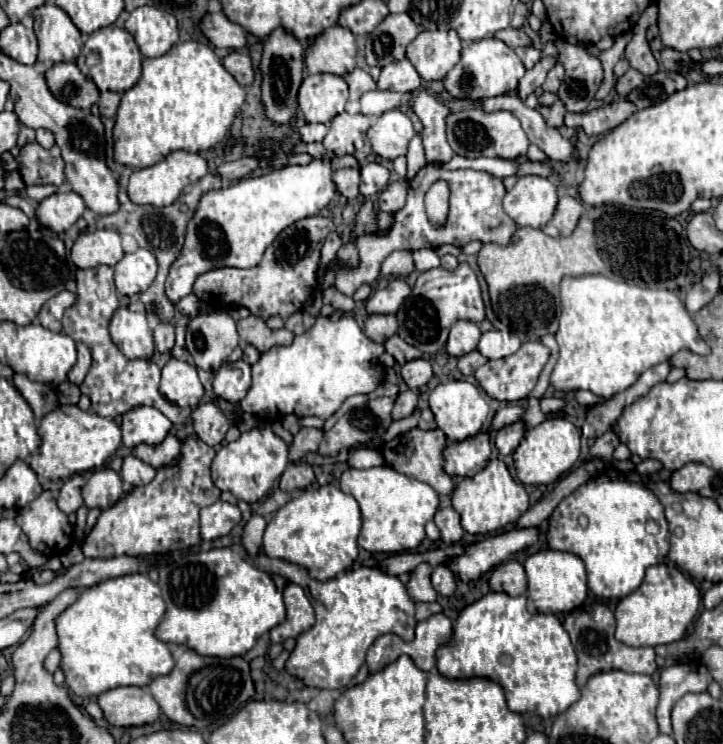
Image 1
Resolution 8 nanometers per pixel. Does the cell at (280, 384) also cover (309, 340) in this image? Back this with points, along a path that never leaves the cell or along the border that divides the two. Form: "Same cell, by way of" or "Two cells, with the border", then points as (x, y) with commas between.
Same cell, by way of (305, 364)

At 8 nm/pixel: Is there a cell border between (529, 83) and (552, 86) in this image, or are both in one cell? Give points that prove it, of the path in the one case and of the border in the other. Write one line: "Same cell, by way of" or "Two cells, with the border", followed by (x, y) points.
Two cells, with the border (541, 87), (542, 83), (544, 83), (544, 81), (546, 80), (547, 74), (559, 62)

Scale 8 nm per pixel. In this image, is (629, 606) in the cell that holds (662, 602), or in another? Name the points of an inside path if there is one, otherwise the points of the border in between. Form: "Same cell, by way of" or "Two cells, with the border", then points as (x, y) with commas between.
Same cell, by way of (644, 610)

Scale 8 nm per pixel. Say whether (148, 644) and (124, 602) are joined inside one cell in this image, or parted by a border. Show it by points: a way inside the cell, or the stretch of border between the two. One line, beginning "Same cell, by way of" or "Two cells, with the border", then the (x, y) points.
Same cell, by way of (138, 649)

